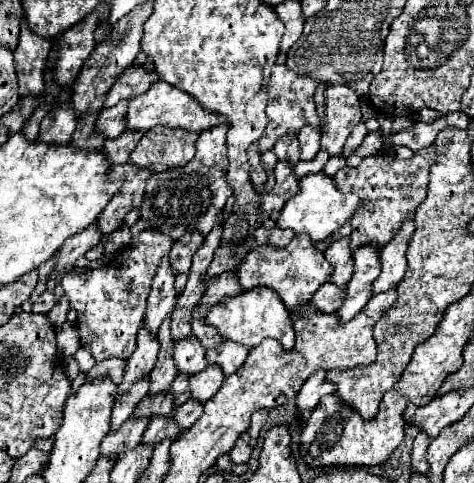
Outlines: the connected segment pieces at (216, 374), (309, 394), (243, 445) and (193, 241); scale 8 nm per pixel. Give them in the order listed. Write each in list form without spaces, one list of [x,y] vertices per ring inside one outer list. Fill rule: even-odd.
[[[208,365],[204,371],[190,377],[190,397],[198,403],[206,403],[220,389],[222,381],[222,371],[218,371],[214,365]]]
[[[318,371],[316,375],[312,375],[312,377],[302,385],[300,391],[296,393],[296,407],[298,407],[298,413],[300,413],[300,415],[312,411],[324,395],[334,393],[334,389],[326,383],[324,377],[326,377],[326,373]]]
[[[242,433],[236,439],[236,443],[234,443],[232,451],[230,451],[230,461],[232,463],[246,463],[250,459],[250,445],[248,445],[248,441],[250,441],[248,433]]]
[[[190,233],[184,235],[182,239],[178,239],[170,251],[170,267],[172,271],[178,273],[188,273],[190,263],[192,263],[192,255],[194,251],[198,251],[198,247],[204,243],[204,237],[198,233]]]

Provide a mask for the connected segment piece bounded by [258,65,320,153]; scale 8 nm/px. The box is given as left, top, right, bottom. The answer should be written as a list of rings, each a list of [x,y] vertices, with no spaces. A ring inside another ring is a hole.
[[[274,65],[272,67],[272,75],[270,75],[270,83],[266,87],[268,91],[268,107],[266,107],[266,115],[270,119],[264,135],[258,141],[260,153],[270,151],[274,147],[274,143],[286,135],[286,133],[298,133],[304,125],[312,125],[314,129],[320,129],[320,117],[316,111],[316,103],[314,103],[314,89],[320,85],[320,81],[310,79],[310,77],[300,77],[292,71],[288,71],[284,65]]]

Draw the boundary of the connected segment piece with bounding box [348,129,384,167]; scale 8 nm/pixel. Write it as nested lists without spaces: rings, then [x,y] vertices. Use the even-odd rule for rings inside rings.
[[[378,129],[378,131],[368,133],[368,135],[366,135],[366,139],[364,139],[364,143],[358,147],[358,151],[356,151],[352,157],[348,157],[348,165],[350,165],[350,167],[360,165],[360,161],[362,161],[364,157],[380,153],[380,151],[382,151],[382,147],[384,147],[384,131],[382,131],[382,129]]]

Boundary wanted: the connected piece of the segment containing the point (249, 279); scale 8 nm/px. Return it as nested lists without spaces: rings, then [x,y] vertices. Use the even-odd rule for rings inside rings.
[[[296,233],[294,239],[290,241],[288,247],[272,247],[272,245],[260,245],[254,247],[244,261],[240,263],[238,269],[238,277],[240,277],[240,285],[244,289],[252,289],[252,287],[270,287],[274,289],[282,303],[288,309],[294,309],[296,305],[308,303],[314,295],[314,291],[326,283],[330,273],[330,263],[324,259],[324,255],[314,247],[314,243],[310,241],[310,237],[306,233]]]

